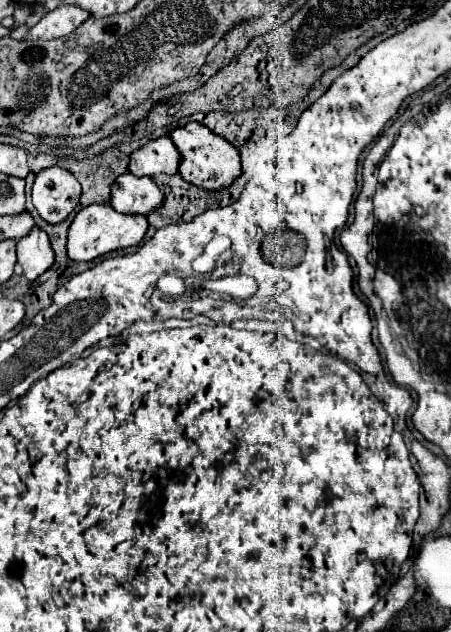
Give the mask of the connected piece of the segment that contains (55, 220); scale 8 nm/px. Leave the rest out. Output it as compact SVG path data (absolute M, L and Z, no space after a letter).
M60 167L44 169L32 185L32 205L50 225L62 223L78 205L78 199L80 183Z

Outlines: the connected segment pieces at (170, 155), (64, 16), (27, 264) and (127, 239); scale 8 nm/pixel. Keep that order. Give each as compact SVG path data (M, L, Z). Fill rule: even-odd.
M160 137L134 151L130 157L130 173L136 177L154 177L158 173L174 175L180 167L180 153L170 137Z
M62 5L50 13L46 13L24 37L24 41L34 41L34 39L56 39L70 35L80 23L88 19L88 13L84 9L76 9L74 5Z
M34 227L28 237L22 237L16 243L16 251L18 263L28 281L36 281L54 265L54 251L50 247L48 235L38 227Z
M90 205L88 209L82 209L74 217L68 229L68 257L72 261L92 261L110 251L136 247L144 239L146 229L148 229L146 217L124 217L110 205Z

